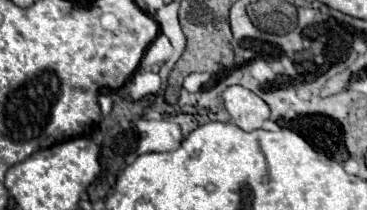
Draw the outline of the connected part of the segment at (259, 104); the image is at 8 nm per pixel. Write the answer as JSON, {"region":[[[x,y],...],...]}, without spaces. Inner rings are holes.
{"region":[[[230,86],[224,92],[224,102],[226,110],[230,112],[232,124],[246,132],[262,128],[262,122],[270,116],[268,104],[244,86]]]}

